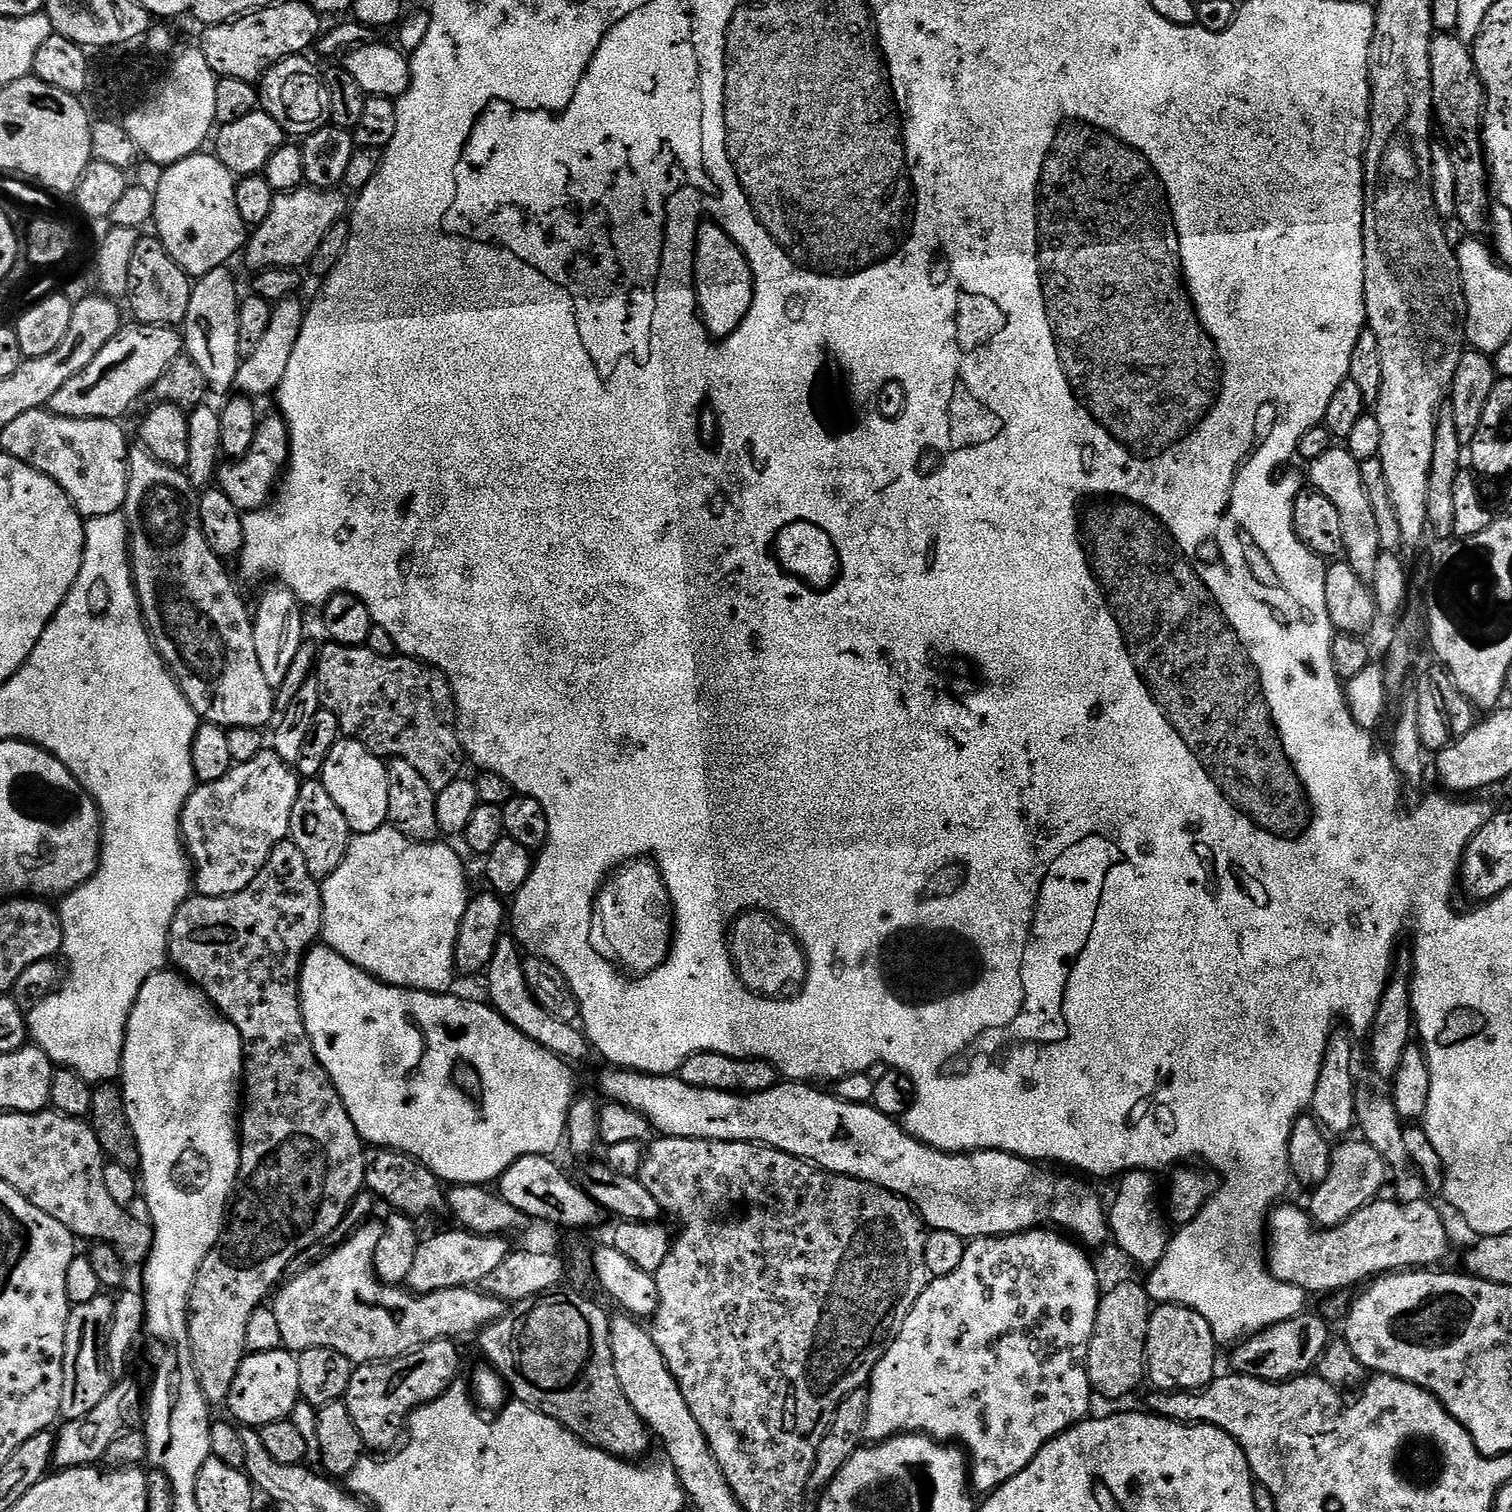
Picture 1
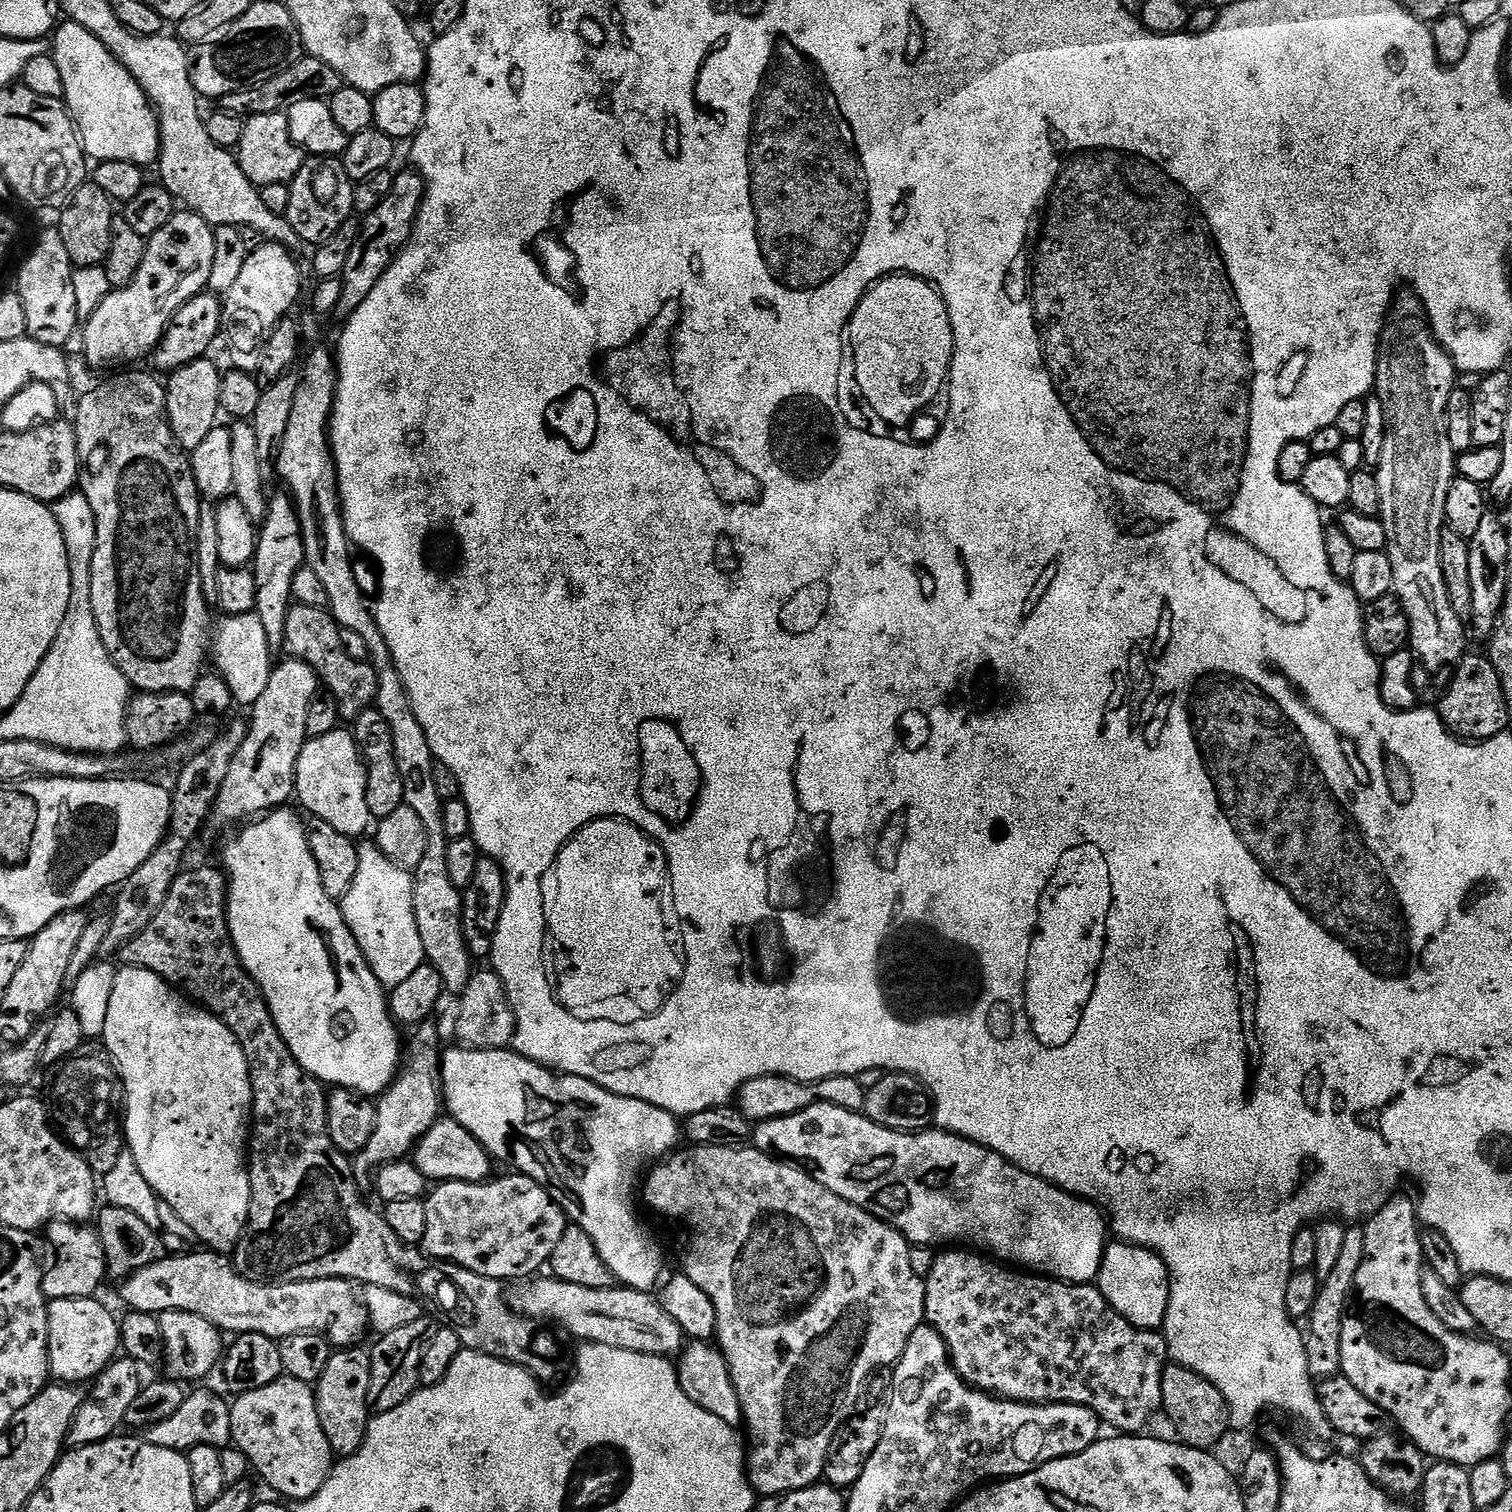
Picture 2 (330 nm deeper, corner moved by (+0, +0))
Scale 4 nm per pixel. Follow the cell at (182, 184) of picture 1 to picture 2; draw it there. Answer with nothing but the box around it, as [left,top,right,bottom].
[82,210,214,370]

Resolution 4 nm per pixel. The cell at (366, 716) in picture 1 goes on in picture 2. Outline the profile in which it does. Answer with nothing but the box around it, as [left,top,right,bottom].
[284,603,376,722]

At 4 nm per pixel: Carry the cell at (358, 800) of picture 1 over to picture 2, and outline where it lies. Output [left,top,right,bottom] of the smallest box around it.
[295,726,374,838]

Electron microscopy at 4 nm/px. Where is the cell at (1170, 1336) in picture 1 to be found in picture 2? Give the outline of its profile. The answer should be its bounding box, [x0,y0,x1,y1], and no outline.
[1162,1362,1230,1449]

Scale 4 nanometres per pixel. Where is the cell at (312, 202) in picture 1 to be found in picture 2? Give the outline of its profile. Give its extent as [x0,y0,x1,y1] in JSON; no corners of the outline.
[222,242,300,373]

